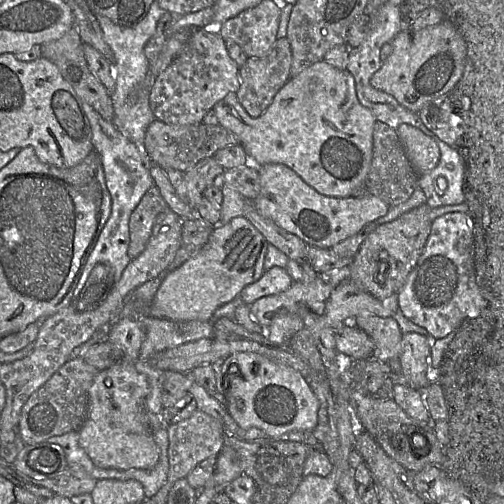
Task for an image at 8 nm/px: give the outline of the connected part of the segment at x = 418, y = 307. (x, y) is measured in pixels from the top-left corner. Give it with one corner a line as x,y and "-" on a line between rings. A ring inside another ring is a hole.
452,212
437,217
416,266
398,293
399,309
414,324
427,330
431,339
441,339
455,332
468,318
476,318
487,307
476,282
472,219
468,213

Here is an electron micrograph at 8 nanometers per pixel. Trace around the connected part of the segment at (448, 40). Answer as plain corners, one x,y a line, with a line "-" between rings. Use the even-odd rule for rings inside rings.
447,20
417,31
404,27
390,43
392,52
381,68
373,74
370,84
375,89
391,95
399,104
414,113
419,113
430,101
447,95
463,74
467,52
466,43
457,28

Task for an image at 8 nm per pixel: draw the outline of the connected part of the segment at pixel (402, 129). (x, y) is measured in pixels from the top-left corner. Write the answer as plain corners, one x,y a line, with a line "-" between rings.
400,124
396,133
404,152
417,175
436,167
440,158
440,150
431,137
409,124

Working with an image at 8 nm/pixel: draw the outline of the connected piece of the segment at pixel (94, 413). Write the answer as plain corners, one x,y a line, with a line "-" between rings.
121,318
107,327
107,341
120,346
124,351
121,361
115,365
100,370
94,377
89,388
88,416
78,431
79,445
87,453
93,464
99,468
119,470
152,469
159,460
159,449
155,443
153,432
147,423
145,400
149,392
148,379
136,369
140,348
145,334
137,318

